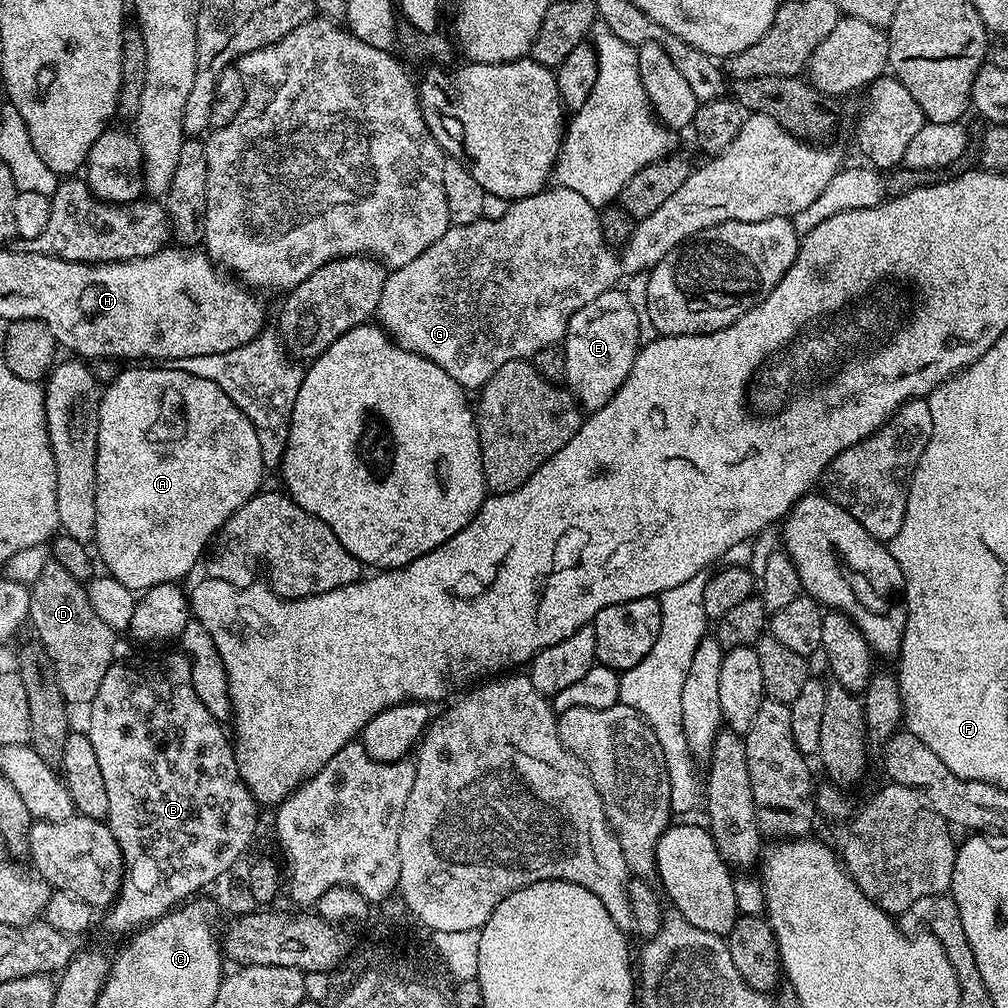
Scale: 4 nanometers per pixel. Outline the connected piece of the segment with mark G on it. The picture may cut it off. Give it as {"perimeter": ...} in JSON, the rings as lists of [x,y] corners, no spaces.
{"perimeter":[[[751,113],[745,119],[744,125],[738,130],[734,142],[728,149],[721,152],[719,156],[705,159],[703,161],[705,164],[701,168],[699,166],[693,167],[692,173],[686,178],[686,182],[682,182],[682,186],[678,186],[678,190],[674,190],[674,194],[670,194],[670,198],[666,198],[666,202],[662,202],[662,206],[658,206],[658,210],[654,210],[654,214],[650,214],[633,227],[632,239],[623,245],[624,257],[621,260],[616,257],[617,249],[605,242],[600,229],[600,217],[597,209],[595,207],[592,209],[592,204],[583,196],[583,191],[566,190],[559,186],[552,186],[533,196],[513,200],[505,207],[508,209],[501,216],[494,217],[493,220],[481,218],[469,224],[452,224],[446,230],[446,234],[442,234],[442,238],[438,238],[438,242],[434,242],[426,250],[422,250],[422,254],[418,254],[418,258],[414,258],[414,262],[406,262],[406,266],[391,269],[384,277],[382,296],[376,307],[375,319],[380,327],[397,344],[404,347],[407,352],[417,352],[418,355],[430,362],[442,366],[442,370],[446,370],[446,374],[450,374],[450,378],[454,378],[454,382],[458,382],[461,388],[479,390],[492,377],[494,370],[506,366],[506,362],[527,360],[538,350],[542,350],[542,346],[560,344],[564,339],[568,323],[573,314],[582,306],[586,306],[586,302],[598,298],[598,294],[617,287],[621,283],[619,280],[622,279],[621,281],[623,281],[625,279],[624,268],[628,271],[628,274],[650,270],[662,257],[670,254],[670,250],[674,250],[680,245],[683,240],[688,240],[694,234],[712,228],[716,224],[725,224],[731,220],[734,222],[762,222],[766,218],[774,218],[775,216],[791,218],[798,214],[798,210],[806,210],[806,206],[810,206],[810,202],[814,202],[814,198],[818,198],[818,194],[822,194],[822,190],[826,190],[826,186],[830,186],[830,178],[834,178],[834,174],[839,172],[842,167],[839,154],[832,148],[824,147],[828,146],[817,146],[807,140],[799,140],[797,136],[785,130],[781,124],[774,122],[774,118],[766,118],[766,114]]]}

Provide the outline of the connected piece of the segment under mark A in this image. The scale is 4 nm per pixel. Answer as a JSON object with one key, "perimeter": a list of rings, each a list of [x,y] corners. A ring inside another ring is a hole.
{"perimeter":[[[128,366],[125,372],[120,372],[112,380],[109,388],[103,389],[100,397],[100,409],[98,410],[98,450],[96,451],[96,535],[94,545],[100,551],[100,560],[105,564],[107,575],[113,576],[122,586],[126,586],[131,592],[143,593],[146,588],[153,588],[159,584],[174,584],[183,581],[183,576],[195,566],[201,563],[210,541],[220,531],[220,527],[241,508],[242,505],[261,491],[266,475],[266,469],[262,462],[262,446],[258,446],[258,434],[234,406],[234,402],[214,382],[206,378],[198,378],[190,374],[180,366]]]}

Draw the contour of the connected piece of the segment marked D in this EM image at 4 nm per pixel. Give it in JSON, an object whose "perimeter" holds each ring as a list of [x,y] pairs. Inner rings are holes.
{"perimeter":[[[51,559],[44,565],[41,576],[30,585],[28,620],[30,627],[36,631],[35,639],[43,644],[54,666],[65,701],[72,706],[91,705],[92,699],[98,694],[102,678],[106,678],[106,670],[110,670],[117,655],[118,636],[110,626],[106,626],[106,622],[102,622],[102,618],[98,618],[98,614],[94,614],[94,606],[90,606],[85,585],[78,582],[61,563]]]}

